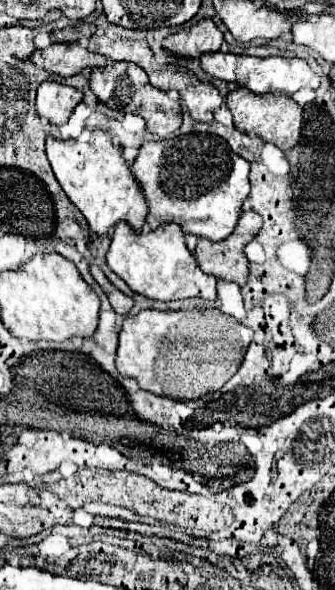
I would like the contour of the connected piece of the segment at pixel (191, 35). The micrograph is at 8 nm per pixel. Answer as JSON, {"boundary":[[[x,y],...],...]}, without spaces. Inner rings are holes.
{"boundary":[[[203,19],[189,31],[181,31],[181,57],[199,57],[203,53],[215,53],[219,51],[221,43],[221,31],[211,19]]]}

